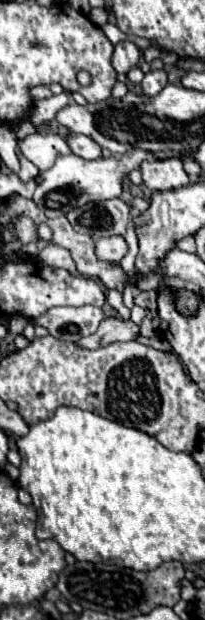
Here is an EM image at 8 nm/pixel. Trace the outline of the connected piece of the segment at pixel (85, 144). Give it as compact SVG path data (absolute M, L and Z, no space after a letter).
M69 132L65 136L69 148L73 154L85 158L85 160L95 160L95 158L101 158L101 148L99 144L95 144L91 138L83 136L83 134L75 134L75 132Z

